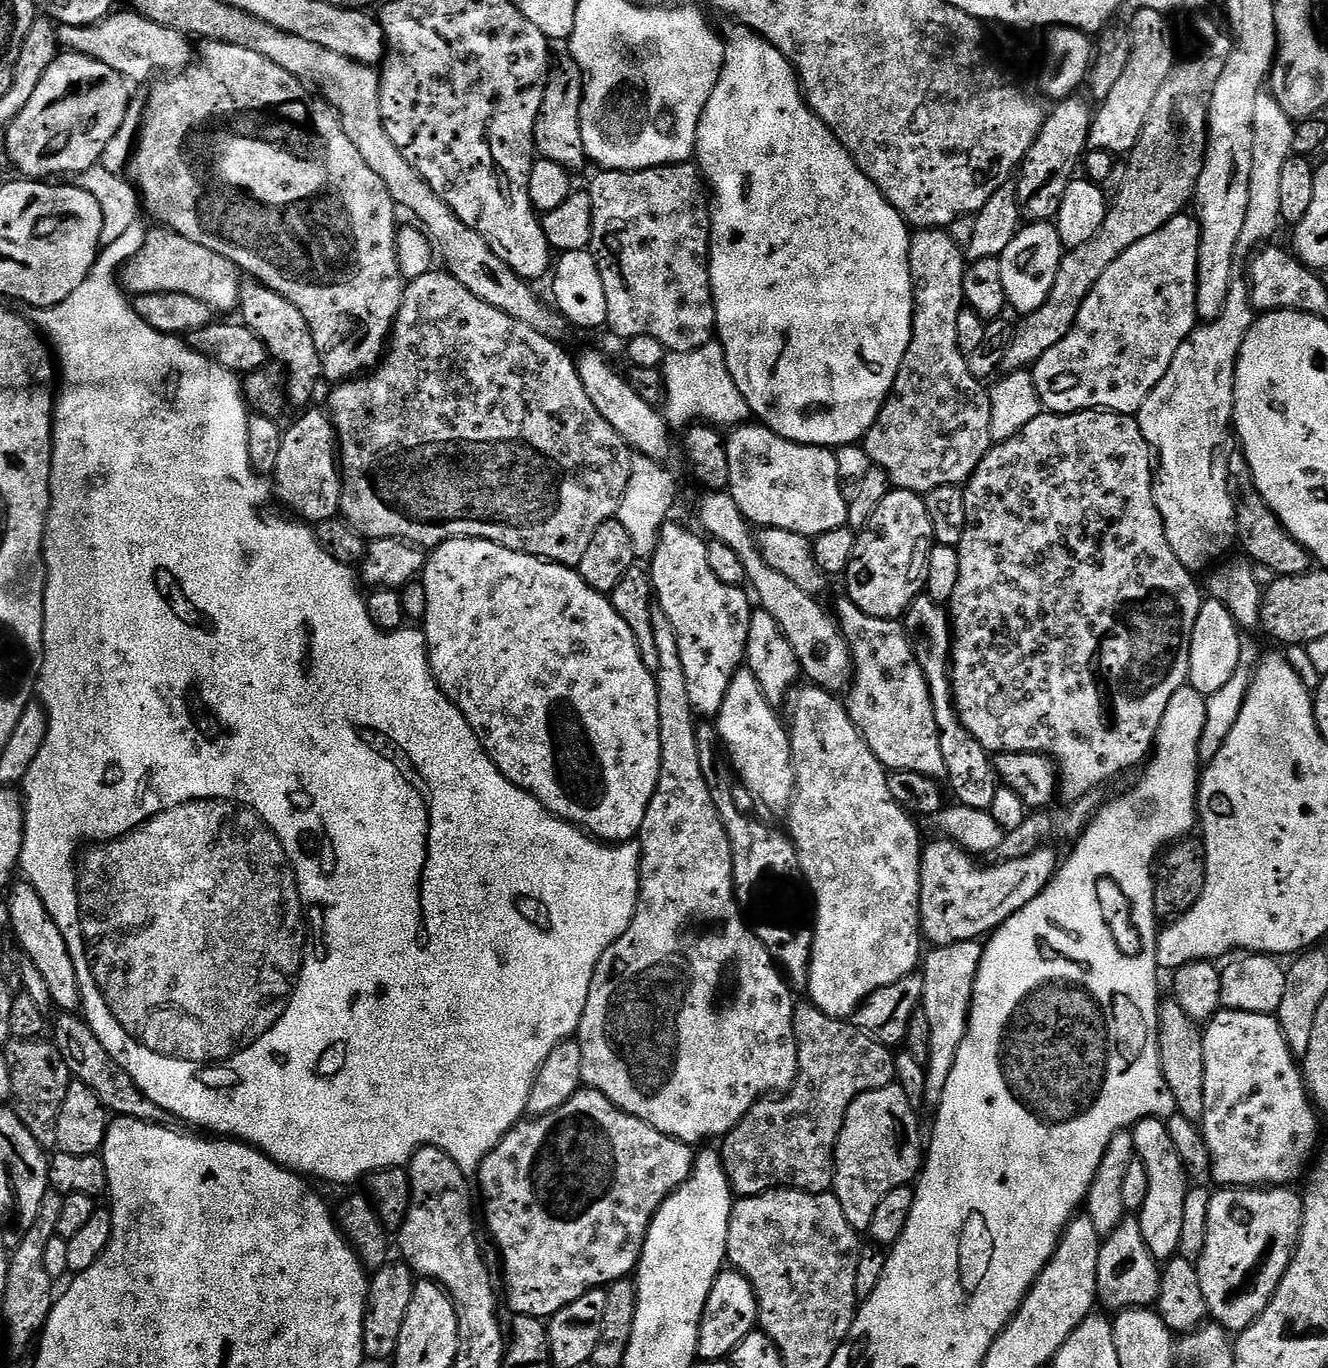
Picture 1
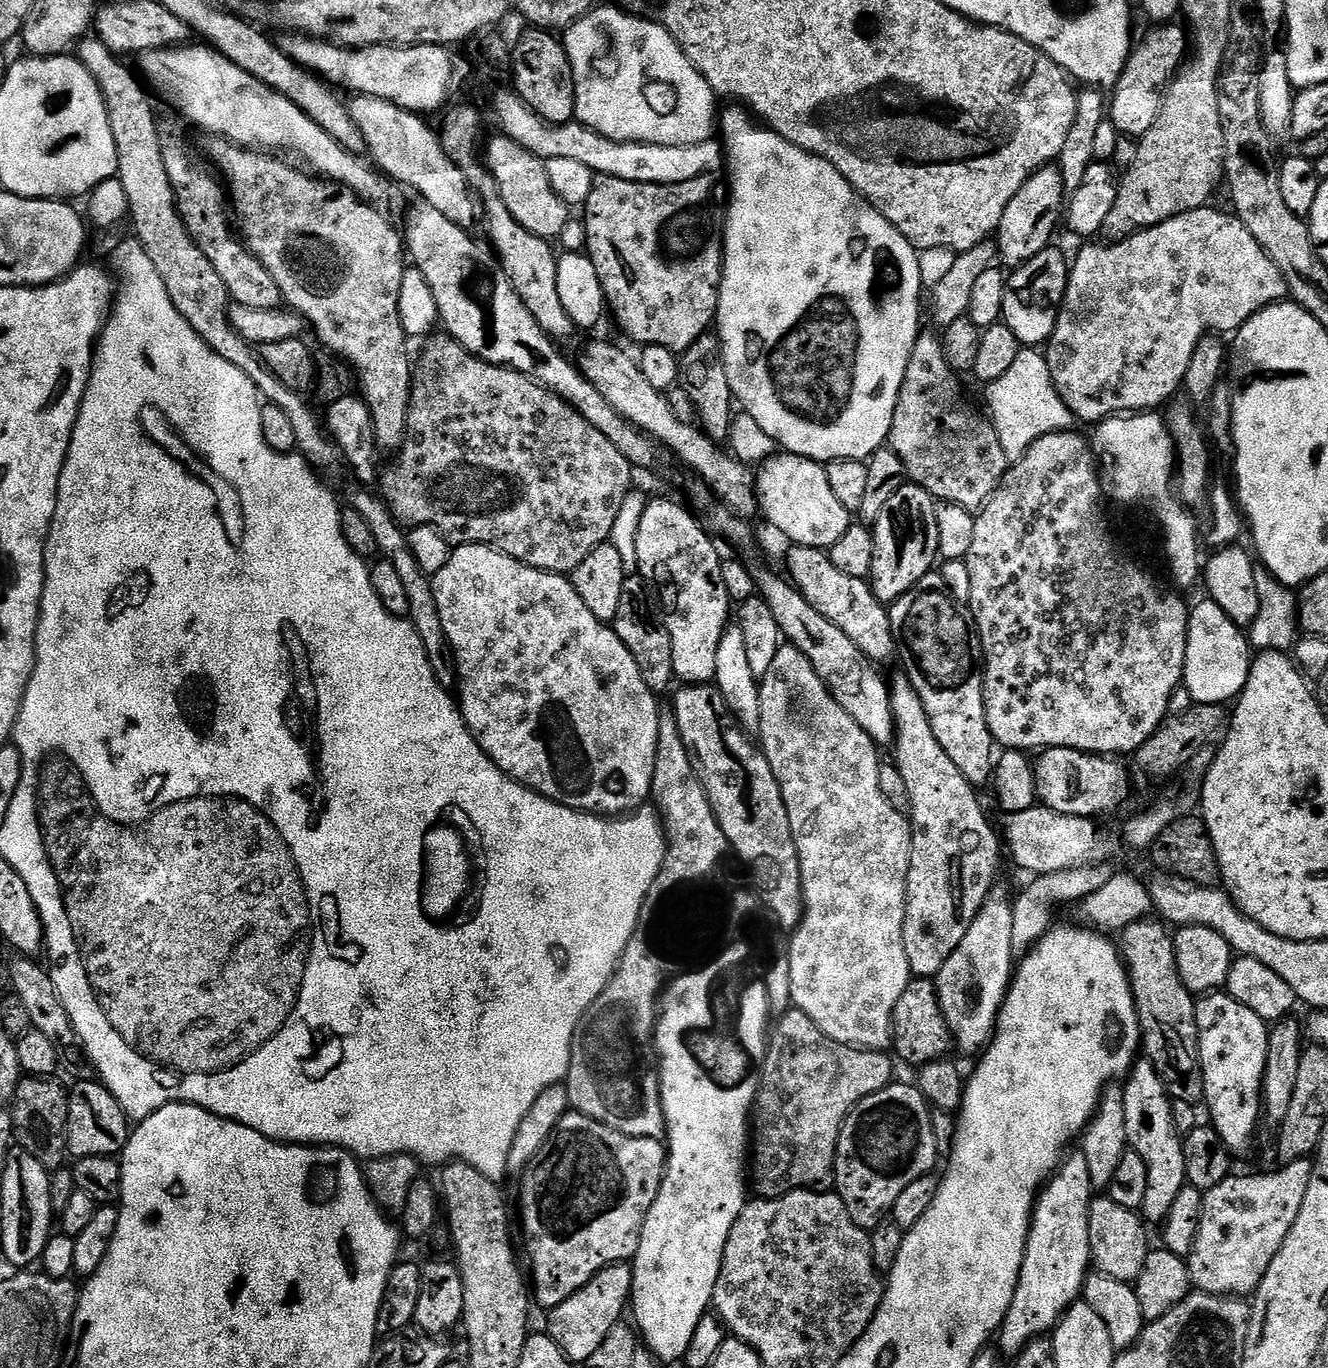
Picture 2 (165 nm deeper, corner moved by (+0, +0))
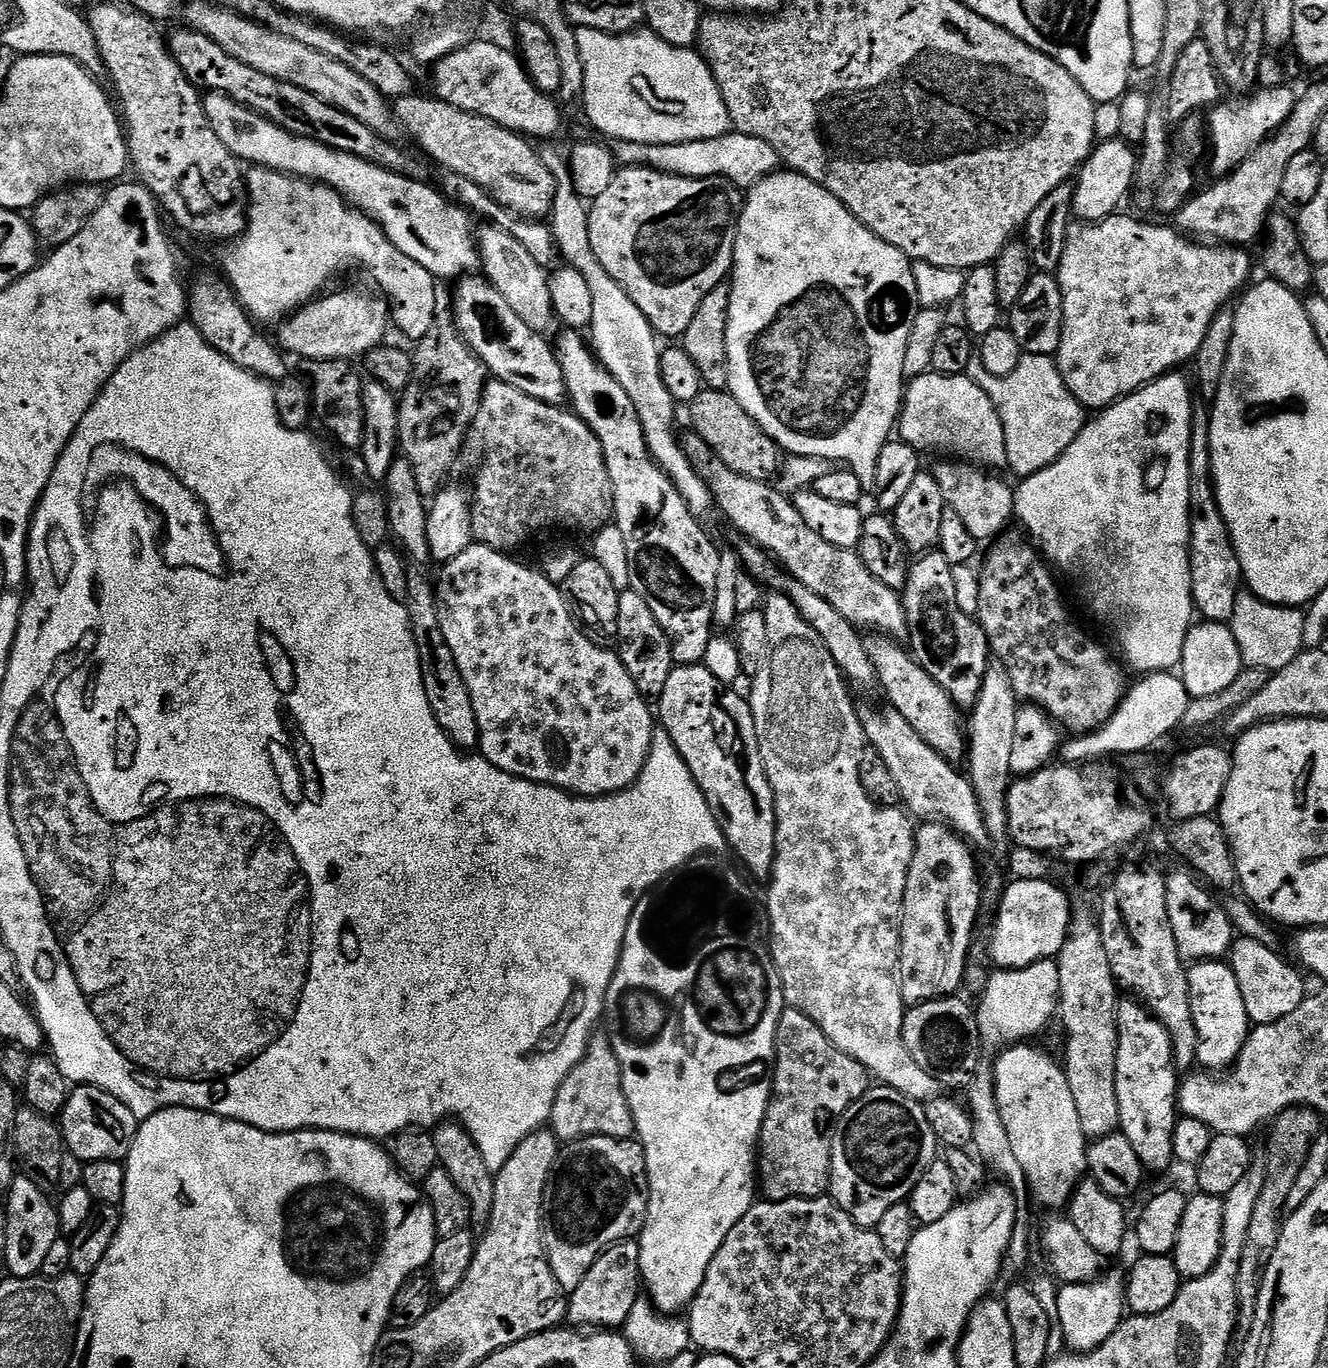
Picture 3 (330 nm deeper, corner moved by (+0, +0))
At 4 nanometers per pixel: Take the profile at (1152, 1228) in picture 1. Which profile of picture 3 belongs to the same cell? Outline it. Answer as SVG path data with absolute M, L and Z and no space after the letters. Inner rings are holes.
M1124 998L1116 1005L1116 1025L1118 1026L1118 1050L1116 1051L1116 1089L1118 1090L1118 1114L1120 1115L1119 1131L1126 1138L1130 1138L1130 1144L1134 1146L1138 1158L1142 1158L1142 1166L1145 1173L1164 1172L1171 1164L1174 1164L1174 1134L1176 1133L1176 1122L1178 1119L1178 1069L1176 1059L1172 1056L1172 1043L1166 1026L1157 1020L1139 1000L1135 998Z

